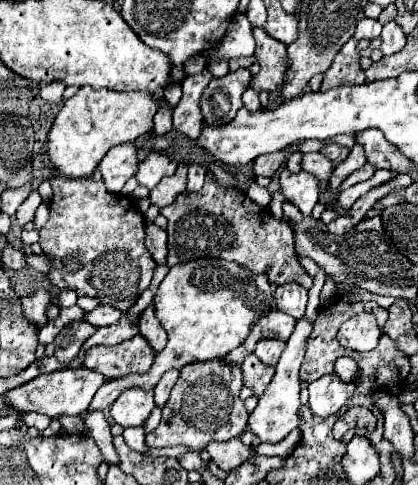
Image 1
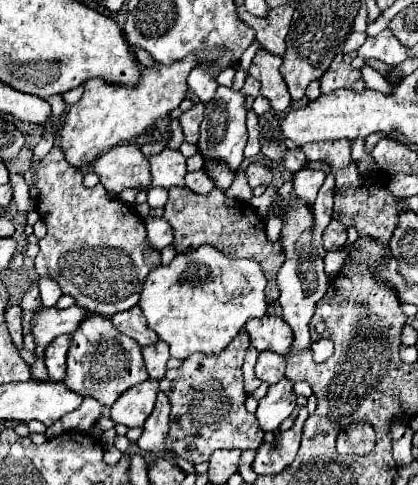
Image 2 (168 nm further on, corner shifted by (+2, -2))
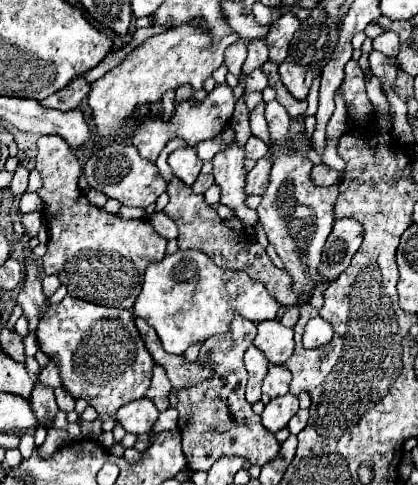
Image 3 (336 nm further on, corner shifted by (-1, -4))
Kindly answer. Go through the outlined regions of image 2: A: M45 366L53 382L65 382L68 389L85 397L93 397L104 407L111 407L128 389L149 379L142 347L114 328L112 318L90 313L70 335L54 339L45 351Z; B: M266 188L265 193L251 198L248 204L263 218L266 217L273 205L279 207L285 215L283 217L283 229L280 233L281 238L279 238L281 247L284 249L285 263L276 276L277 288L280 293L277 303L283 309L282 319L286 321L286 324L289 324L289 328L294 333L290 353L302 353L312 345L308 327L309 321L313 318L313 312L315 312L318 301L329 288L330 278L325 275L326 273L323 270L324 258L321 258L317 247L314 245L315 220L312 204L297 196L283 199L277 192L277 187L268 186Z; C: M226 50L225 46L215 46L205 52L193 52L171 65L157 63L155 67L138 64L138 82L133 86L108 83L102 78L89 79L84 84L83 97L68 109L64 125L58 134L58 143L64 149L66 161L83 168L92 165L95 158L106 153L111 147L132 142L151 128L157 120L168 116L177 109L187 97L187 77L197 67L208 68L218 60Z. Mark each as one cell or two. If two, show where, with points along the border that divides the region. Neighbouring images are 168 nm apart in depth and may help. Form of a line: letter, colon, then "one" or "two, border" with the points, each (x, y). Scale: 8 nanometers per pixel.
A: two, border (70, 335), (71, 340), (65, 356), (64, 380)
B: one
C: one

